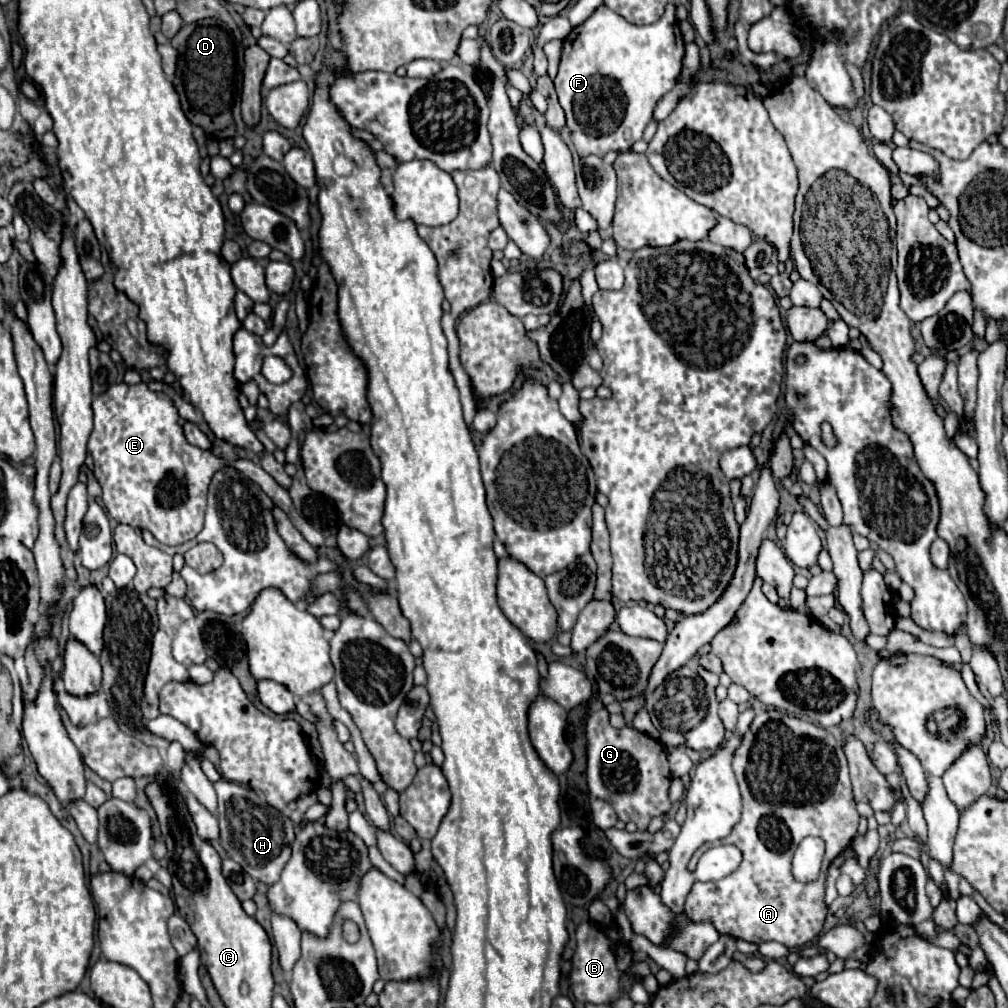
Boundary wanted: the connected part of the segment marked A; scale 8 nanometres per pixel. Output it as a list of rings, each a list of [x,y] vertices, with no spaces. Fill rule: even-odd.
[[[766,710],[756,714],[750,730],[744,734],[742,744],[734,752],[734,774],[742,792],[742,818],[734,830],[716,844],[734,844],[742,850],[744,860],[736,872],[718,882],[694,882],[686,896],[684,912],[694,922],[710,922],[720,934],[742,938],[762,944],[766,940],[782,942],[788,948],[802,948],[810,944],[824,926],[826,902],[824,882],[830,862],[852,842],[858,828],[858,812],[852,798],[850,774],[842,744],[822,726],[804,722],[794,716],[780,714],[778,710]],[[806,836],[820,836],[826,840],[826,856],[820,878],[814,884],[798,884],[790,874],[790,862],[800,840]]]

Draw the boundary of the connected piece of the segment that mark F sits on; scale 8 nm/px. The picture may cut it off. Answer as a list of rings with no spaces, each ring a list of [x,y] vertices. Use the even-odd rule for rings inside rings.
[[[668,4],[664,16],[648,26],[636,26],[606,6],[600,6],[586,22],[576,26],[568,38],[564,38],[564,50],[560,58],[560,70],[554,80],[558,100],[566,112],[566,124],[572,132],[572,142],[580,158],[588,154],[604,156],[610,150],[630,150],[630,146],[642,138],[646,124],[652,120],[656,102],[670,92],[680,76],[684,42],[676,22],[676,6]]]

